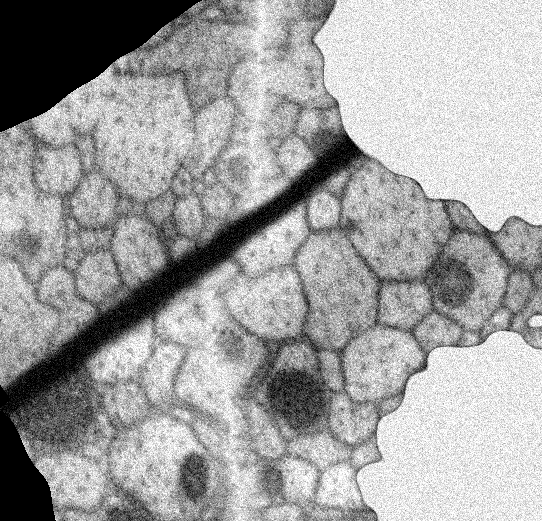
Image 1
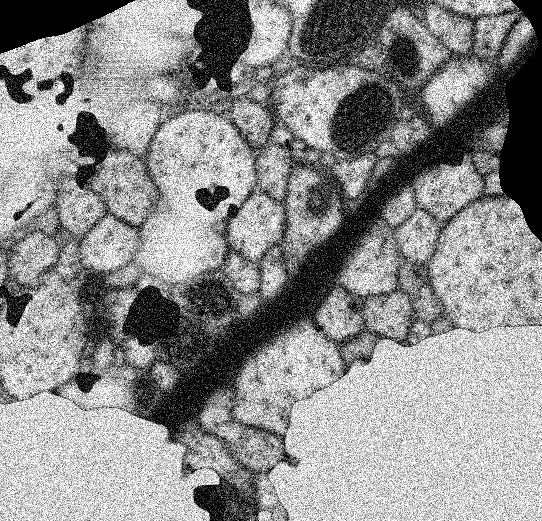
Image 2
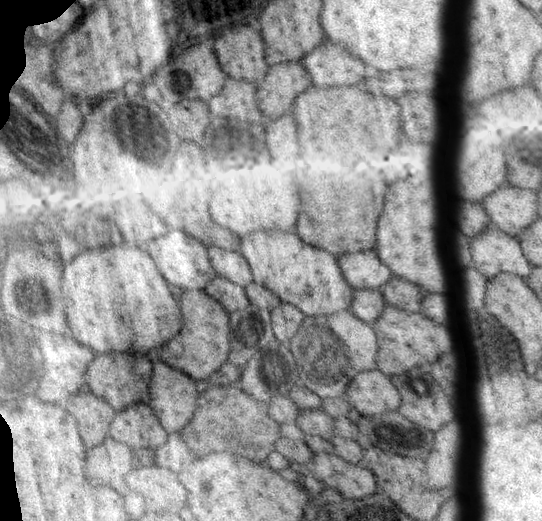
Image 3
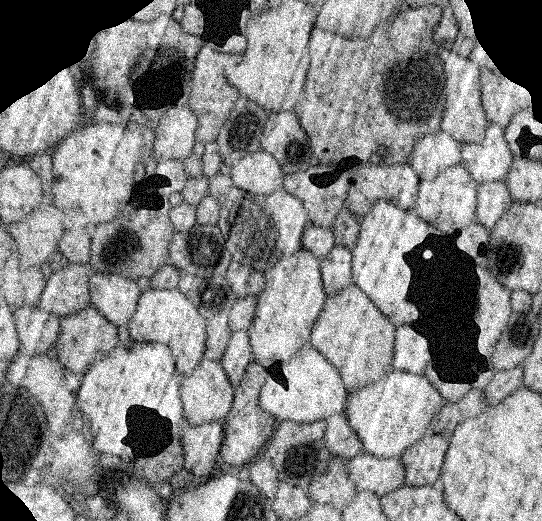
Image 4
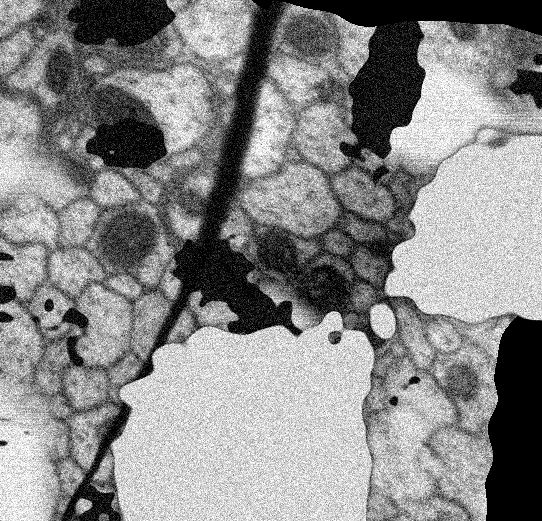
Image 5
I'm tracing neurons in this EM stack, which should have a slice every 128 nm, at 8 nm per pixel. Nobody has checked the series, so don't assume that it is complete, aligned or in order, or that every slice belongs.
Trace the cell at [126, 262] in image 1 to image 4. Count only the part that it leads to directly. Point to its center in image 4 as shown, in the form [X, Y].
[116, 296]

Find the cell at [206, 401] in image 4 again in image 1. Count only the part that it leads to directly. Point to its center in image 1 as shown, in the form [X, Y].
[175, 318]

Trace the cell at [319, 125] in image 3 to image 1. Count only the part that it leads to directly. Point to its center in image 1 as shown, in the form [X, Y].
[378, 364]

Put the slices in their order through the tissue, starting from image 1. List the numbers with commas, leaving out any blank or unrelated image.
1, 5, 2, 3, 4

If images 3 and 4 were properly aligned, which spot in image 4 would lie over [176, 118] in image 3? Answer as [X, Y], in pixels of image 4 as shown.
[282, 510]

